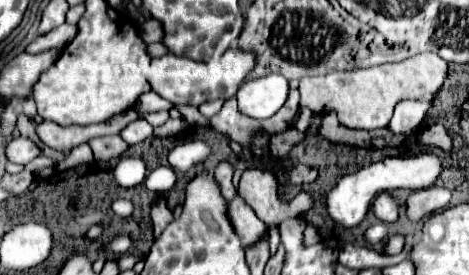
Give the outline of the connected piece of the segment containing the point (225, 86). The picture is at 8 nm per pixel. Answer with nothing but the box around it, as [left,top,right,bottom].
[150,47,254,105]

